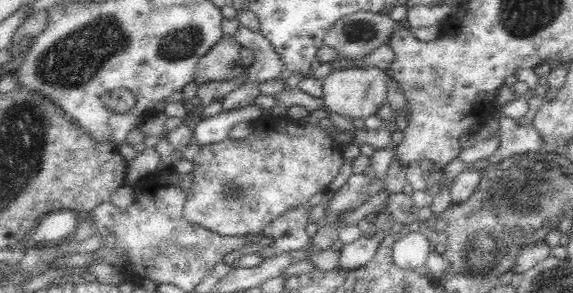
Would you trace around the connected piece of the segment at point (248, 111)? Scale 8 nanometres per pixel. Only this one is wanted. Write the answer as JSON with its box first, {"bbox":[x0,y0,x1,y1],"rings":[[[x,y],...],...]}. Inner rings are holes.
{"bbox":[193,102,266,145],"rings":[[[250,102],[244,108],[234,108],[234,110],[222,110],[219,114],[210,117],[201,117],[194,126],[193,141],[202,145],[209,145],[220,142],[228,138],[230,129],[239,122],[250,122],[262,117],[266,110]]]}

